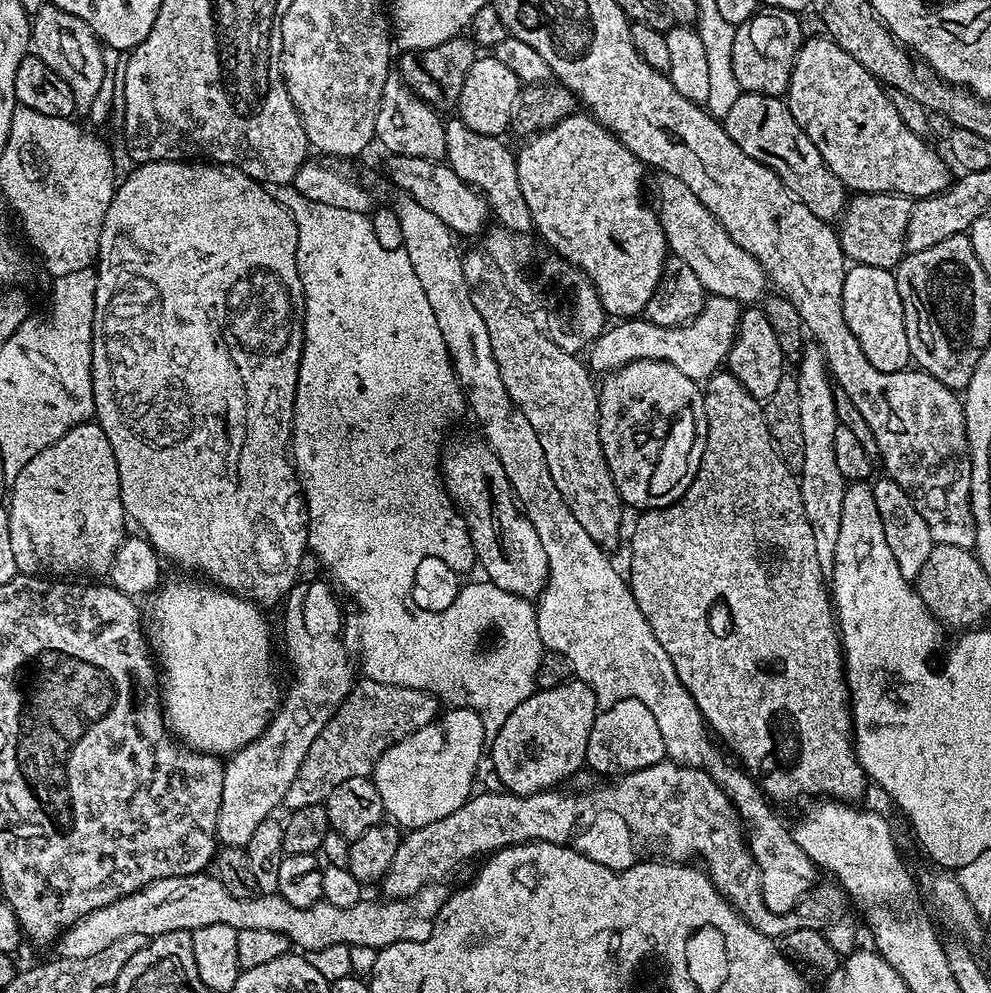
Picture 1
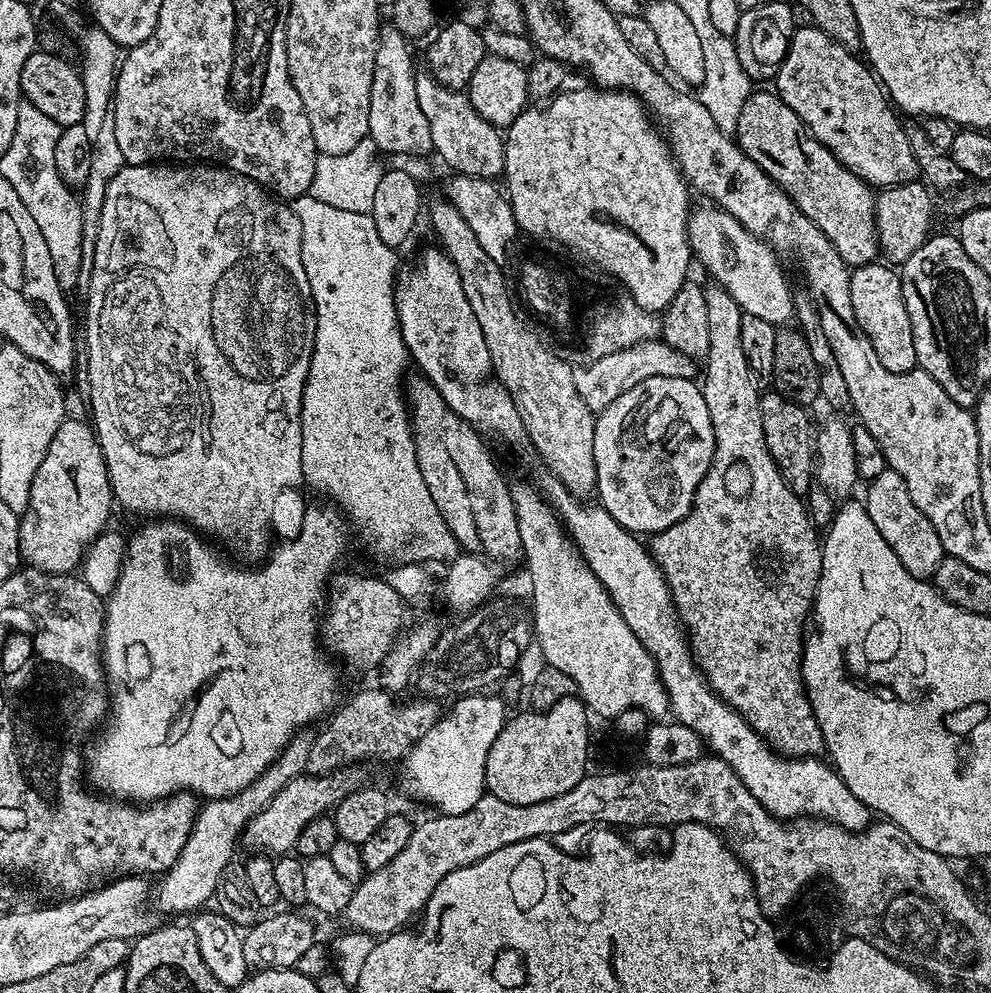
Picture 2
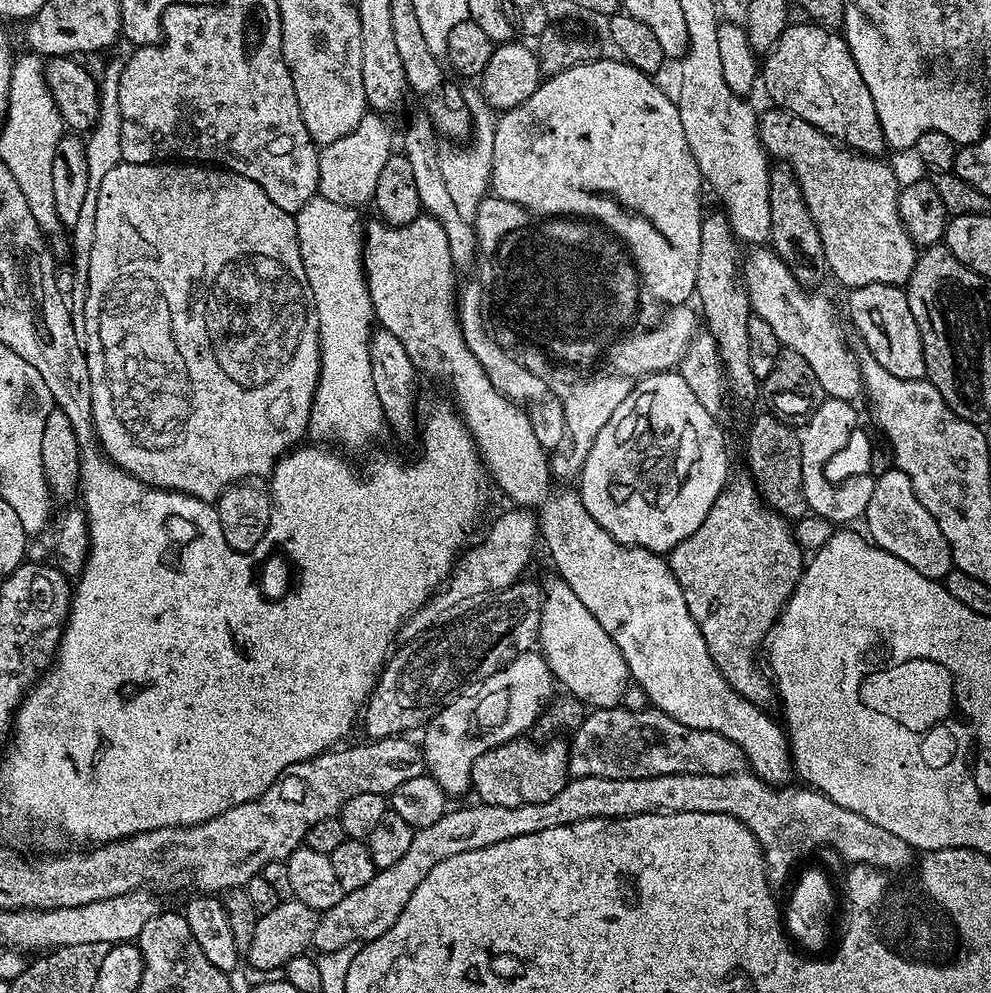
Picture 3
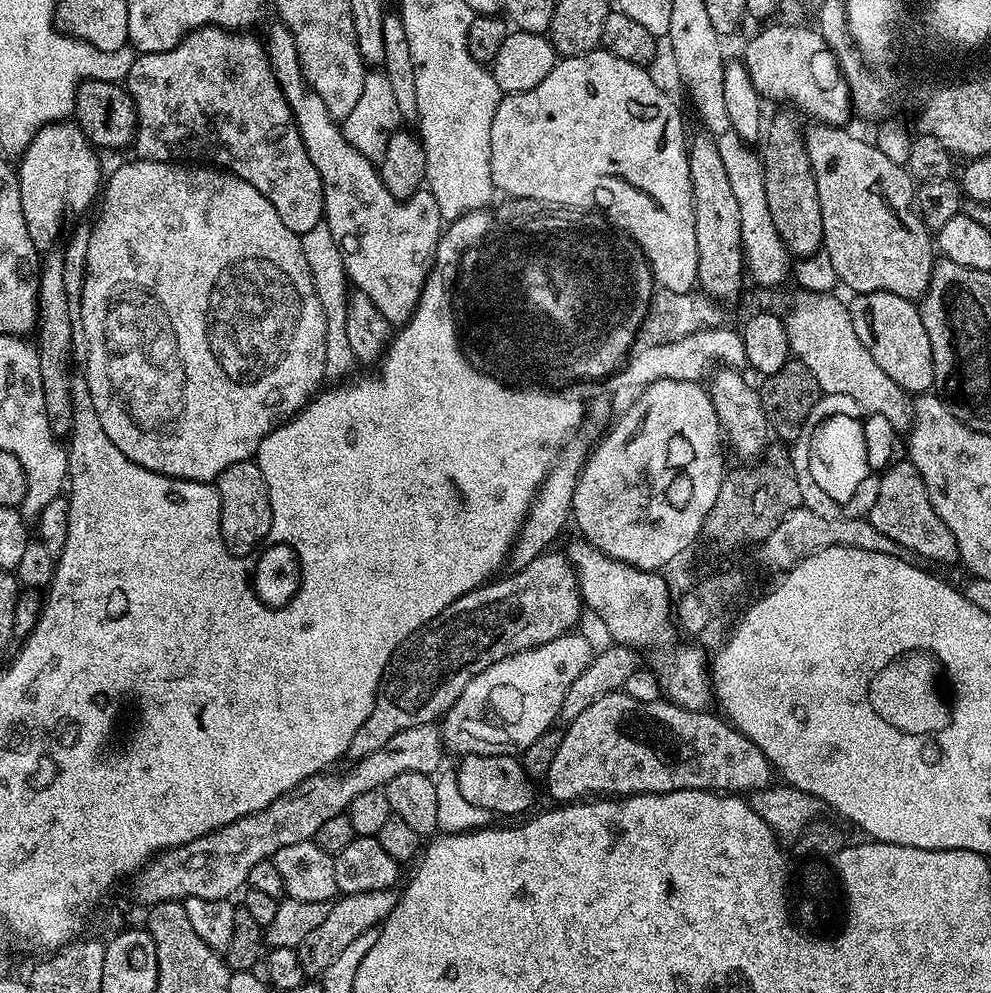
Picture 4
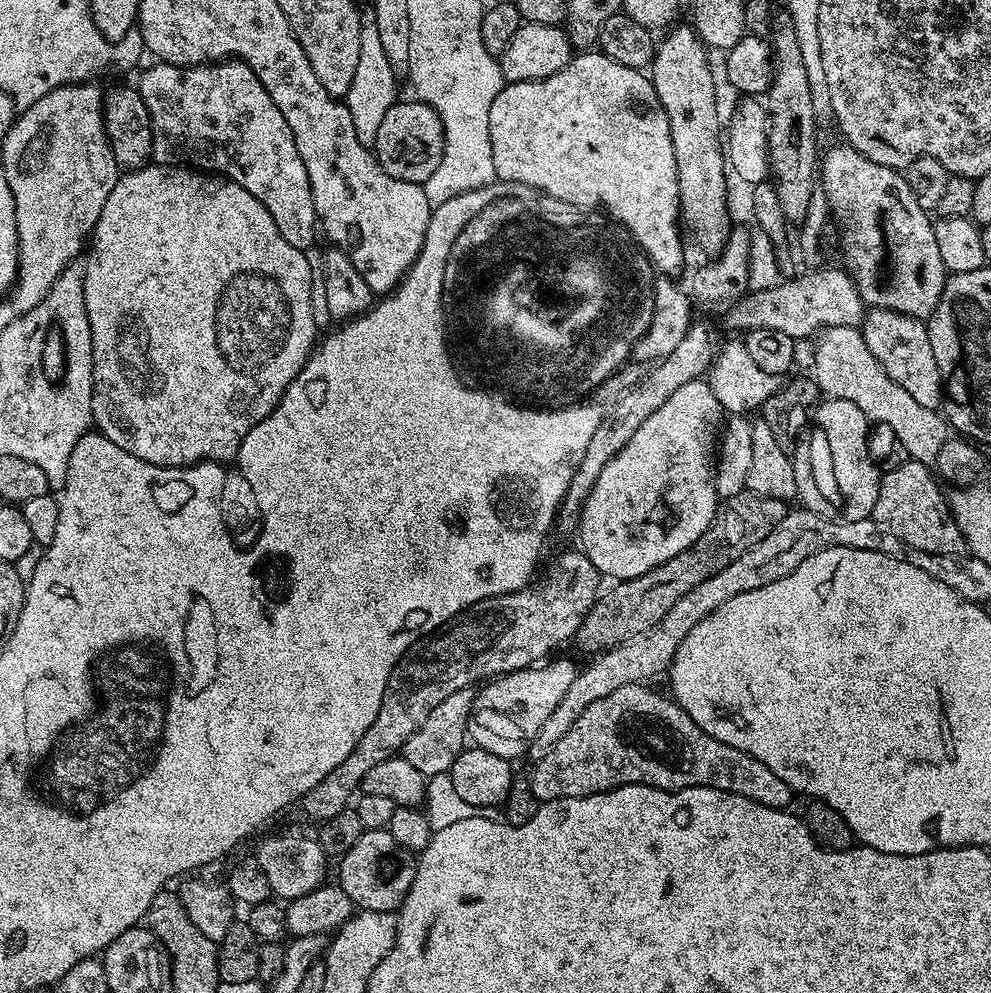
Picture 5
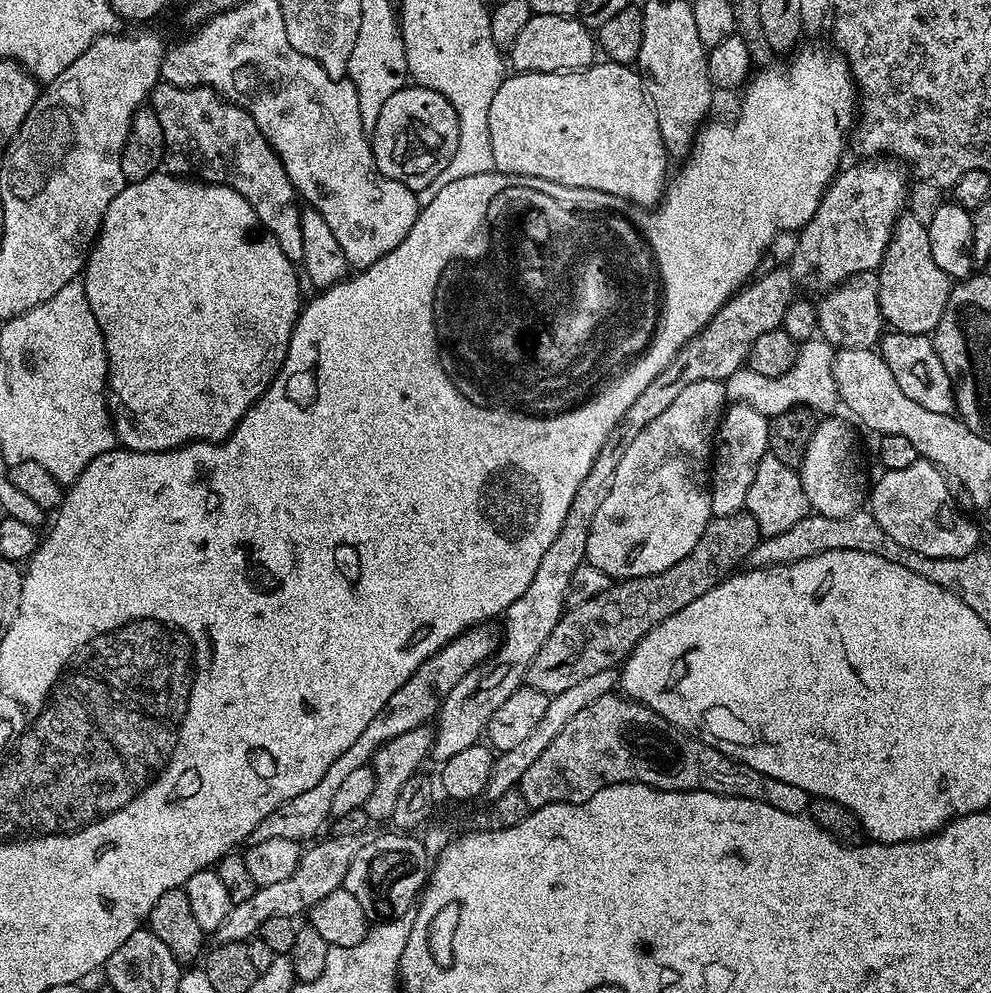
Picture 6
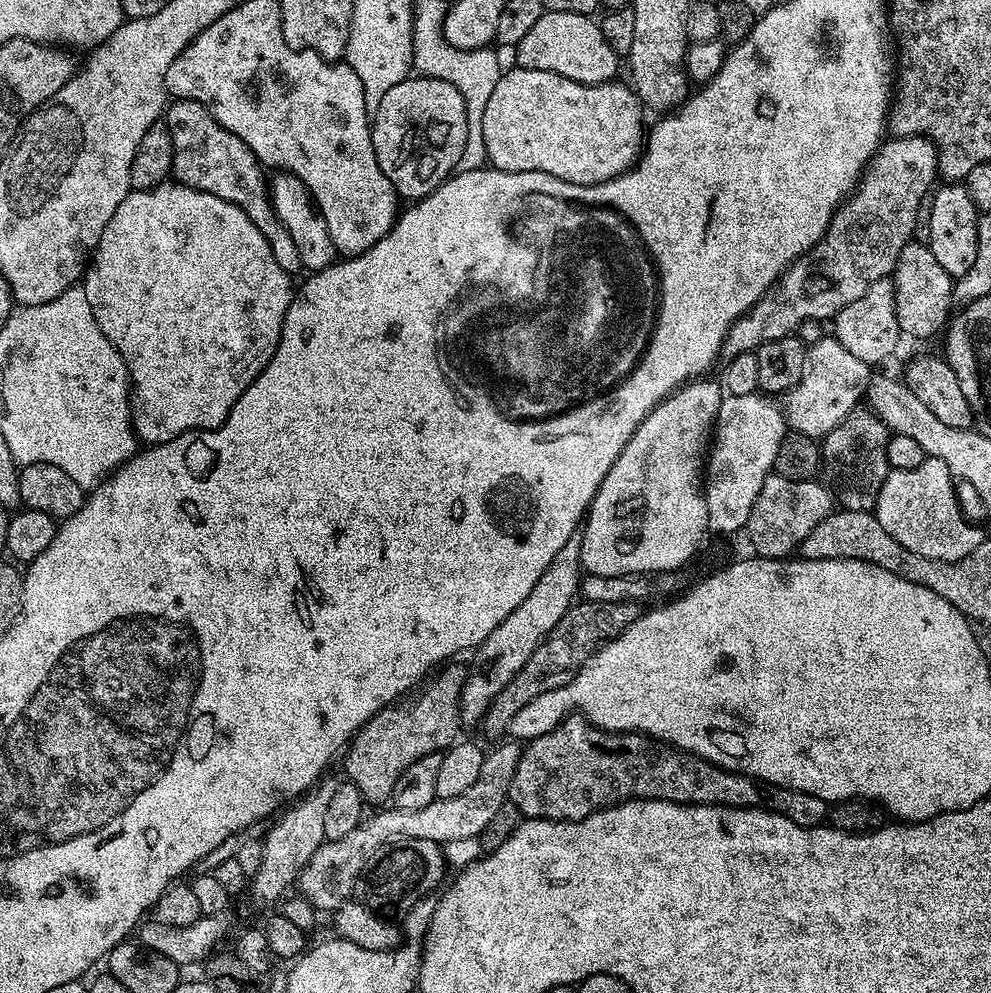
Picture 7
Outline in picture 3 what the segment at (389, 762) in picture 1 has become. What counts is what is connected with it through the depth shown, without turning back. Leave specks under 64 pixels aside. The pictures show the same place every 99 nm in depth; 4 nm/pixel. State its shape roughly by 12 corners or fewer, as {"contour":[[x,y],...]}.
{"contour":[[539,651],[450,702],[422,732],[427,775],[467,793],[486,750],[552,699]]}

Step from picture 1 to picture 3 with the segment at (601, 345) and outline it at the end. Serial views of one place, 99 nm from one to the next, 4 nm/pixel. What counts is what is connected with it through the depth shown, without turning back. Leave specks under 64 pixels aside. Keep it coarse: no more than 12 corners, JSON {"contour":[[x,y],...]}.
{"contour":[[627,374],[580,384],[564,415],[567,446],[550,456],[575,481],[598,430],[630,394]]}

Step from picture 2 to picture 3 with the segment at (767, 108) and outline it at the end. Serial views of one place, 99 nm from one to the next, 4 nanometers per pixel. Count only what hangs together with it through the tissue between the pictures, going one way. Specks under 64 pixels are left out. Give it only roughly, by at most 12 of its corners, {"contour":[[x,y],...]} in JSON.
{"contour":[[782,107],[758,116],[827,271],[907,285],[918,249],[891,166]]}

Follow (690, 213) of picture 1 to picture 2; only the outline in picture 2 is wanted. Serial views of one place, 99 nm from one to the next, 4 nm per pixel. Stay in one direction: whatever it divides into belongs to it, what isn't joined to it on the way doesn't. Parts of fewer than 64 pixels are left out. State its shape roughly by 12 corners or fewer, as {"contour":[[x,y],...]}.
{"contour":[[715,206],[688,218],[695,263],[745,316],[793,319],[777,253]]}

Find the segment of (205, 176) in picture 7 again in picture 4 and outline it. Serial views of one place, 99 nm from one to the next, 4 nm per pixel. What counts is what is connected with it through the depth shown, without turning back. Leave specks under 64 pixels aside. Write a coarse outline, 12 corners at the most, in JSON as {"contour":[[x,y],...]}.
{"contour":[[209,26],[129,63],[135,155],[215,166],[286,230],[324,187],[265,45]]}

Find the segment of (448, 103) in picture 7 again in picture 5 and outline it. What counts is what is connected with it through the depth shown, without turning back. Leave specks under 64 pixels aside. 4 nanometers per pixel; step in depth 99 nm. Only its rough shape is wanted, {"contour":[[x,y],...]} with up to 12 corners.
{"contour":[[429,104],[392,105],[378,128],[386,174],[423,184],[442,162]]}

